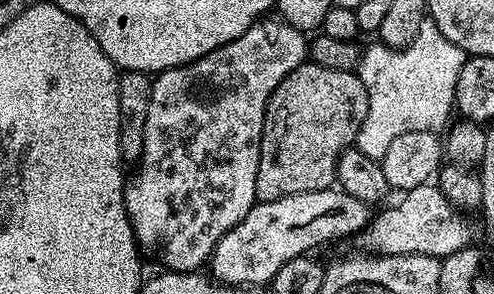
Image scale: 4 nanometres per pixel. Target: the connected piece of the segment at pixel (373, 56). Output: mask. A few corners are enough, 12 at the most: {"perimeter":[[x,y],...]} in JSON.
{"perimeter":[[428,18],[406,48],[366,47],[355,141],[440,133],[466,53]]}

